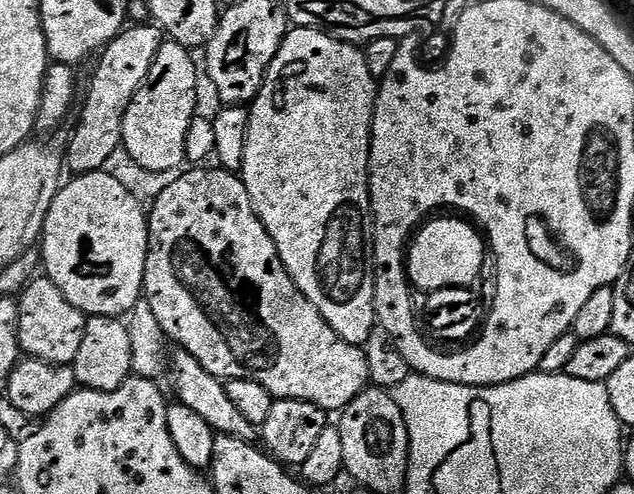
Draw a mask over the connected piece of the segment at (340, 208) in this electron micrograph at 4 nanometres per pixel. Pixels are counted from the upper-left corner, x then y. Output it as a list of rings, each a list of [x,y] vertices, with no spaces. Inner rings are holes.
[[[291,28],[282,41],[280,51],[272,59],[266,72],[266,78],[258,96],[249,106],[248,139],[244,143],[244,163],[240,176],[250,196],[256,215],[264,223],[272,243],[276,243],[276,251],[288,271],[288,275],[296,283],[299,291],[307,297],[324,315],[326,322],[348,343],[365,346],[366,340],[376,333],[374,316],[374,219],[370,211],[370,128],[374,118],[374,98],[376,96],[376,79],[368,71],[366,54],[361,48],[349,41],[338,41],[318,29]]]

